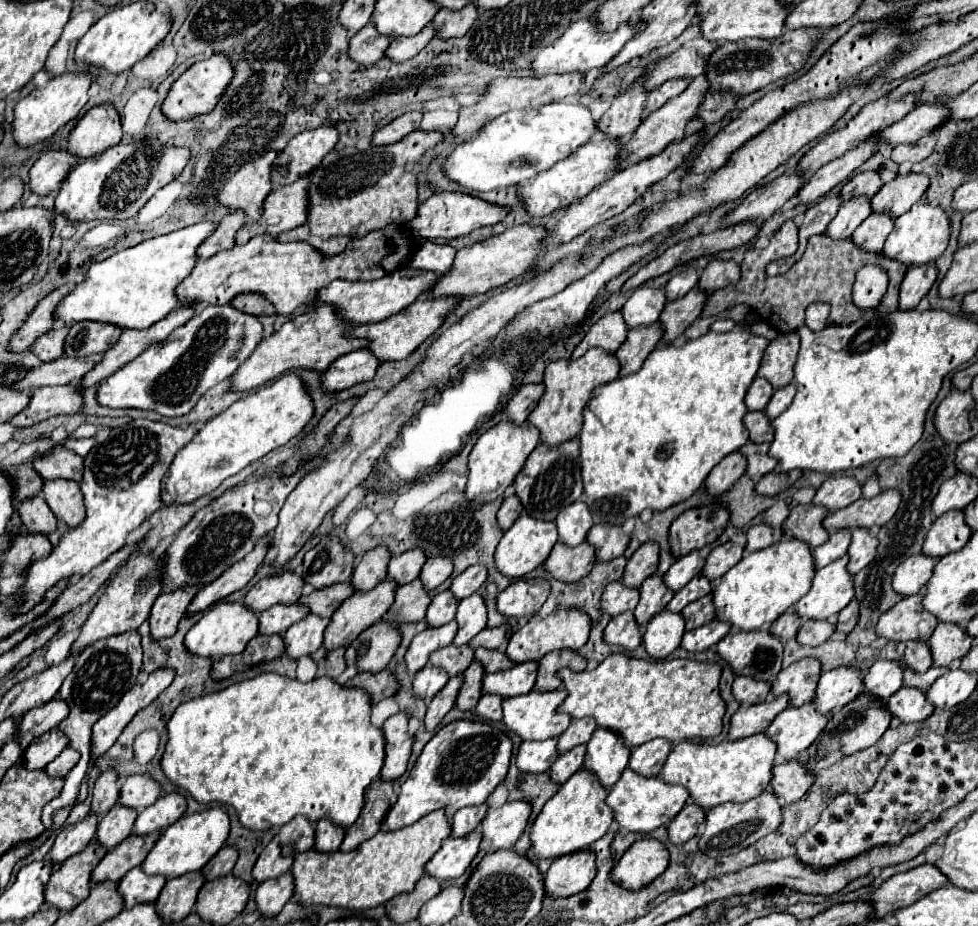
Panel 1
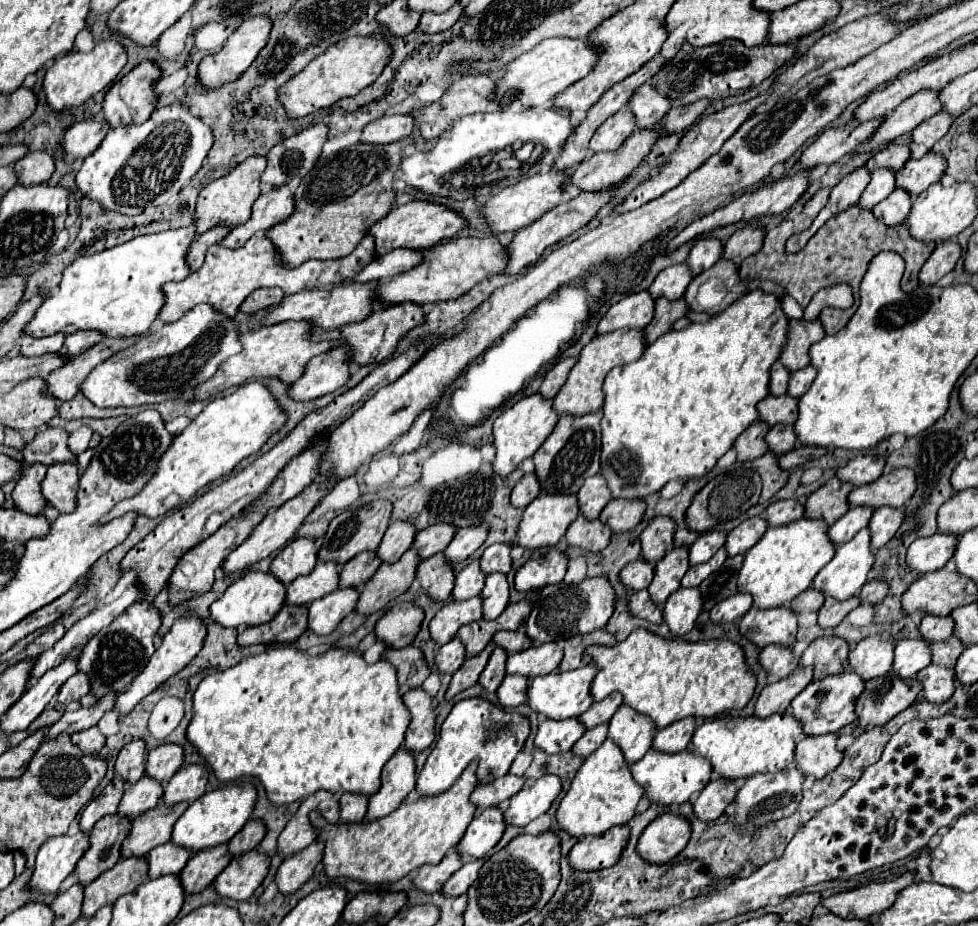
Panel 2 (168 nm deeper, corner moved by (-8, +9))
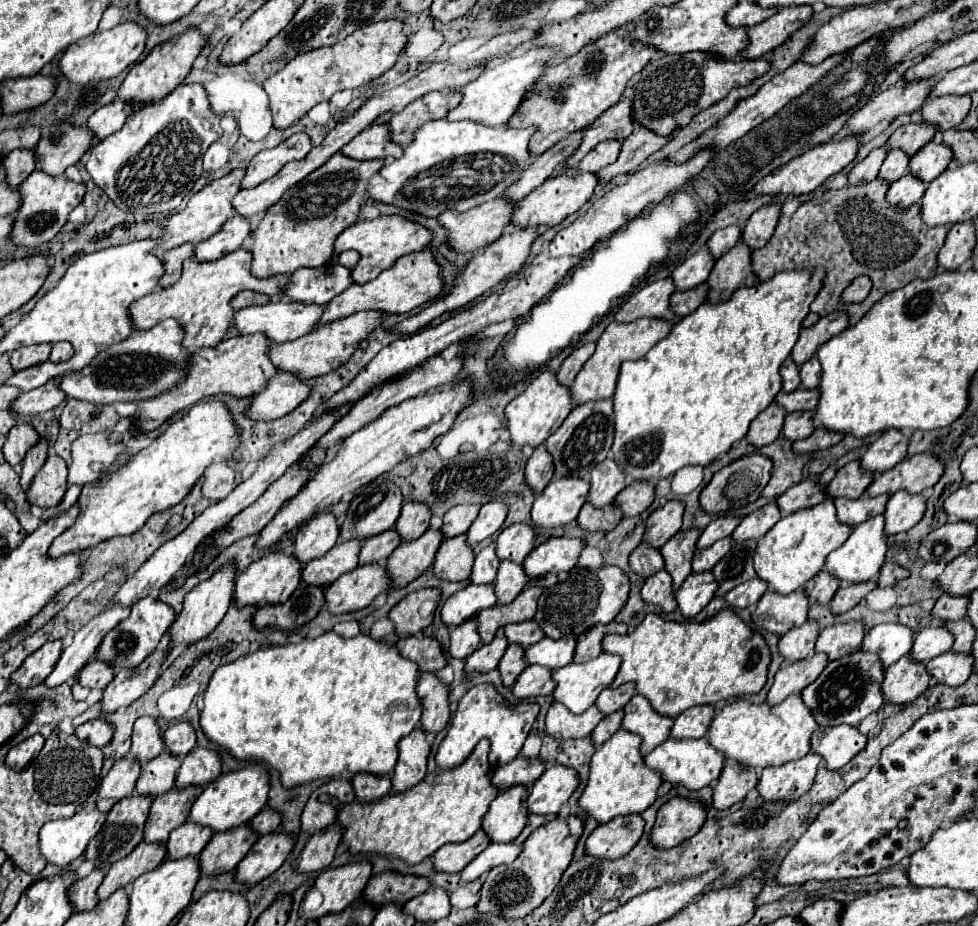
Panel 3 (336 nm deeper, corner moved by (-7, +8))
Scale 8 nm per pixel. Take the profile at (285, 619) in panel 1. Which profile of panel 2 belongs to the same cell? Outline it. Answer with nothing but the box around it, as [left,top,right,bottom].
[285,562,339,606]

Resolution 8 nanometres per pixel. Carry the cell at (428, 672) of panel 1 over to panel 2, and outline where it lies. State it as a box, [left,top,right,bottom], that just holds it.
[435,638,465,674]

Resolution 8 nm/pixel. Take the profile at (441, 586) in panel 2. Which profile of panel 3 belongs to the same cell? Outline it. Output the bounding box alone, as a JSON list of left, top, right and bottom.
[432,535,476,581]

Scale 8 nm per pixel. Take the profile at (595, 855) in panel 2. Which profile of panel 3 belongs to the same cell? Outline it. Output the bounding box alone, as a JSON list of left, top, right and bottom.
[586,815,644,857]

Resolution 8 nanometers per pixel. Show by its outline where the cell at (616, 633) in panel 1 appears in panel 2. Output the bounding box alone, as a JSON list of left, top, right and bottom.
[627,590,663,624]

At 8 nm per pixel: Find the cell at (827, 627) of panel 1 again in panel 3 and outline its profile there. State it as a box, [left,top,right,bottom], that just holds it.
[830,581,876,613]

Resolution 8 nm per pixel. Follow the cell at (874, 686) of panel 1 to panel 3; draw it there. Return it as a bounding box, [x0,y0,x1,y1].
[910,627,954,663]

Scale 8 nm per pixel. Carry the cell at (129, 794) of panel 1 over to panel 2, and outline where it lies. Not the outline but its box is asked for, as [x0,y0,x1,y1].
[145,744,183,786]

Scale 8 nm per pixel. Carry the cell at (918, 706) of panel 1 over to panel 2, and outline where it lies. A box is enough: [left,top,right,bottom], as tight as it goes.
[917,666,955,704]

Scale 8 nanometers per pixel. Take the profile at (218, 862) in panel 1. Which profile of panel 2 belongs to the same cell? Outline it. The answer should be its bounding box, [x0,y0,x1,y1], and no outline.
[229,820,265,856]

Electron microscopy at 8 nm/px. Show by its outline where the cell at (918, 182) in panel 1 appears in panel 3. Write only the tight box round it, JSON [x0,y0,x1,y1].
[910,141,954,183]

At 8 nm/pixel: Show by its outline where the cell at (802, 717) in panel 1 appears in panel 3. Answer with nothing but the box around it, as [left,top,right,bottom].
[802,651,884,727]

